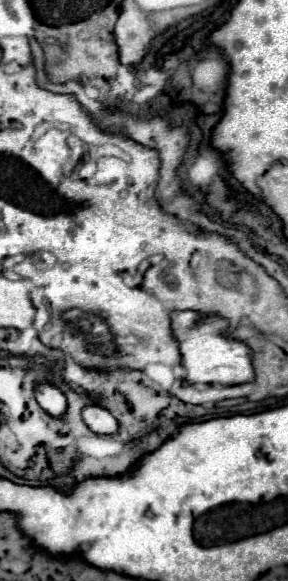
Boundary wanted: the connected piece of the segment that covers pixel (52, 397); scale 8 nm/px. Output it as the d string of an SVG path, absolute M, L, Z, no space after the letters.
M50 384L38 386L36 400L42 406L42 410L46 410L52 418L62 418L66 414L66 408L68 408L66 396L56 386L50 386Z

